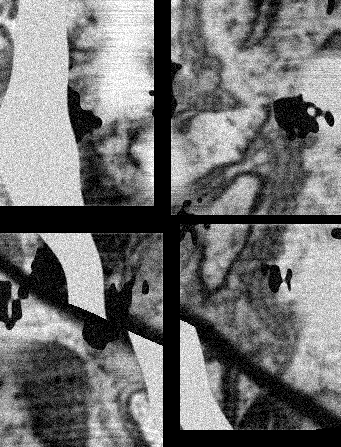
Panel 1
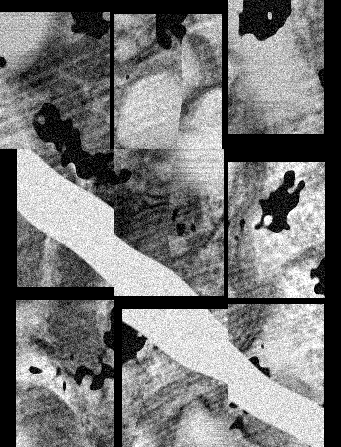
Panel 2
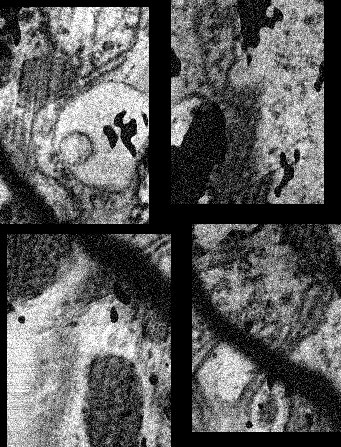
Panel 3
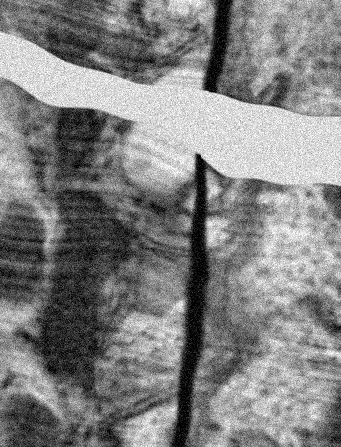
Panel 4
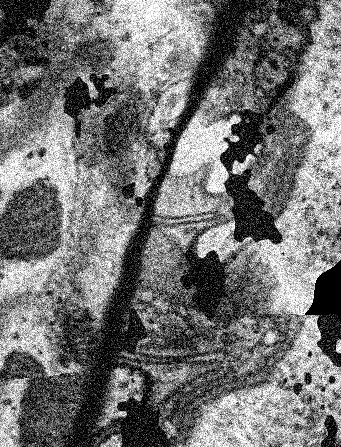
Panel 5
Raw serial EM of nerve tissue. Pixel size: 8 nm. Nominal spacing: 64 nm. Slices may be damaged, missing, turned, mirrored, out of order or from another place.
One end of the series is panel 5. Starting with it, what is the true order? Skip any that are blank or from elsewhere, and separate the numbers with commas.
5, 3, 4, 2, 1

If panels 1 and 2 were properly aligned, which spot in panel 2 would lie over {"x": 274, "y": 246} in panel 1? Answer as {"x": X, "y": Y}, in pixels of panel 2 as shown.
{"x": 236, "y": 231}

